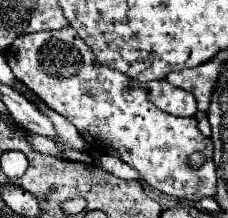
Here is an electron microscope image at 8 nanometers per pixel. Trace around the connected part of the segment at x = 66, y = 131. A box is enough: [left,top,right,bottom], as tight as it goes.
[39,106,87,150]

